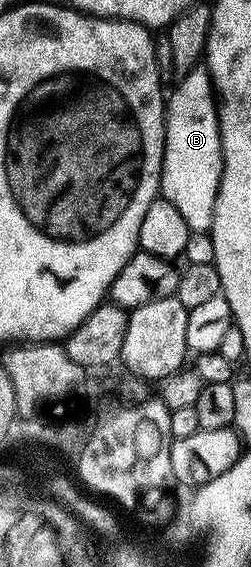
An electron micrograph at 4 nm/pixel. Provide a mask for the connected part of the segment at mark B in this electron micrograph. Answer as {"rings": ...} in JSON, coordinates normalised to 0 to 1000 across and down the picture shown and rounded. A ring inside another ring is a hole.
{"rings":[[[789,120],[717,139],[657,183],[657,273],[641,291],[637,347],[661,349],[745,388],[757,407],[817,409],[849,397],[849,369],[880,323],[880,228],[865,217],[865,175],[829,122]]]}

